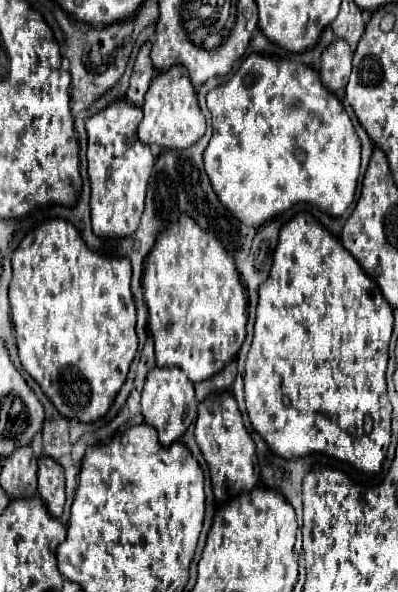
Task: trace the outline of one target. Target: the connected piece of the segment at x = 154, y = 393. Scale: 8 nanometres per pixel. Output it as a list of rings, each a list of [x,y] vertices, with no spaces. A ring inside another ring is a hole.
[[[152,368],[146,376],[144,390],[142,390],[142,416],[144,422],[156,428],[160,444],[170,446],[172,442],[180,440],[182,434],[188,430],[188,426],[196,420],[196,398],[194,398],[194,386],[188,380],[188,376],[180,368],[170,368],[170,372]]]

